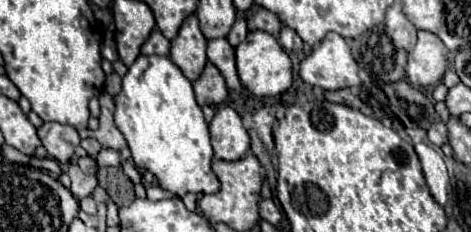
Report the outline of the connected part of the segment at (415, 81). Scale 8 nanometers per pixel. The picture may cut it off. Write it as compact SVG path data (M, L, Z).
M418 31L418 43L408 55L408 81L414 87L426 87L426 85L436 85L444 71L446 71L446 59L448 59L448 49L438 41L434 33Z

